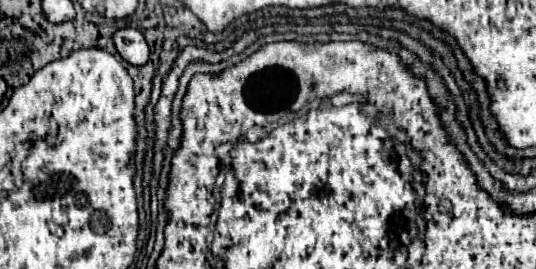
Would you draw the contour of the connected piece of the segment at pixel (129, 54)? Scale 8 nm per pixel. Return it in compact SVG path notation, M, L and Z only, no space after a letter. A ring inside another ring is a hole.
M122 28L114 34L114 42L116 42L116 50L120 52L120 56L126 62L130 62L134 66L144 66L148 62L150 48L138 30Z

